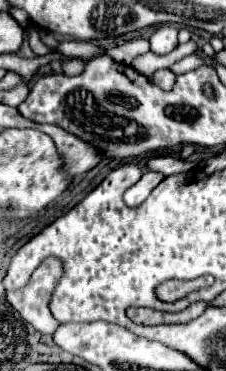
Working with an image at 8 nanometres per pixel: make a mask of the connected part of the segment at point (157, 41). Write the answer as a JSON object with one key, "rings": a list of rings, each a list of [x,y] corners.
{"rings":[[[162,24],[150,36],[150,48],[154,54],[168,54],[178,46],[178,28],[172,24]]]}

